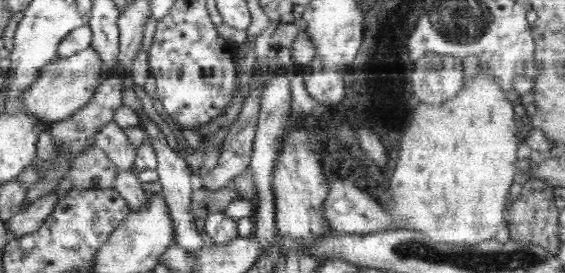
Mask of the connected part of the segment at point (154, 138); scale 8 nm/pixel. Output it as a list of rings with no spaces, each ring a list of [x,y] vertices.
[[[130,67],[123,69],[123,72],[119,75],[119,79],[121,79],[123,104],[129,105],[138,113],[142,125],[141,128],[147,133],[147,143],[155,149],[155,154],[157,155],[157,172],[160,177],[159,182],[173,220],[175,243],[182,246],[186,252],[196,254],[202,247],[205,247],[205,242],[200,231],[196,229],[195,216],[191,207],[191,198],[193,195],[191,177],[193,171],[191,171],[186,160],[180,158],[178,153],[168,145],[160,127],[144,112],[144,107],[142,107],[138,95],[136,95],[134,88],[132,88],[133,81]]]

